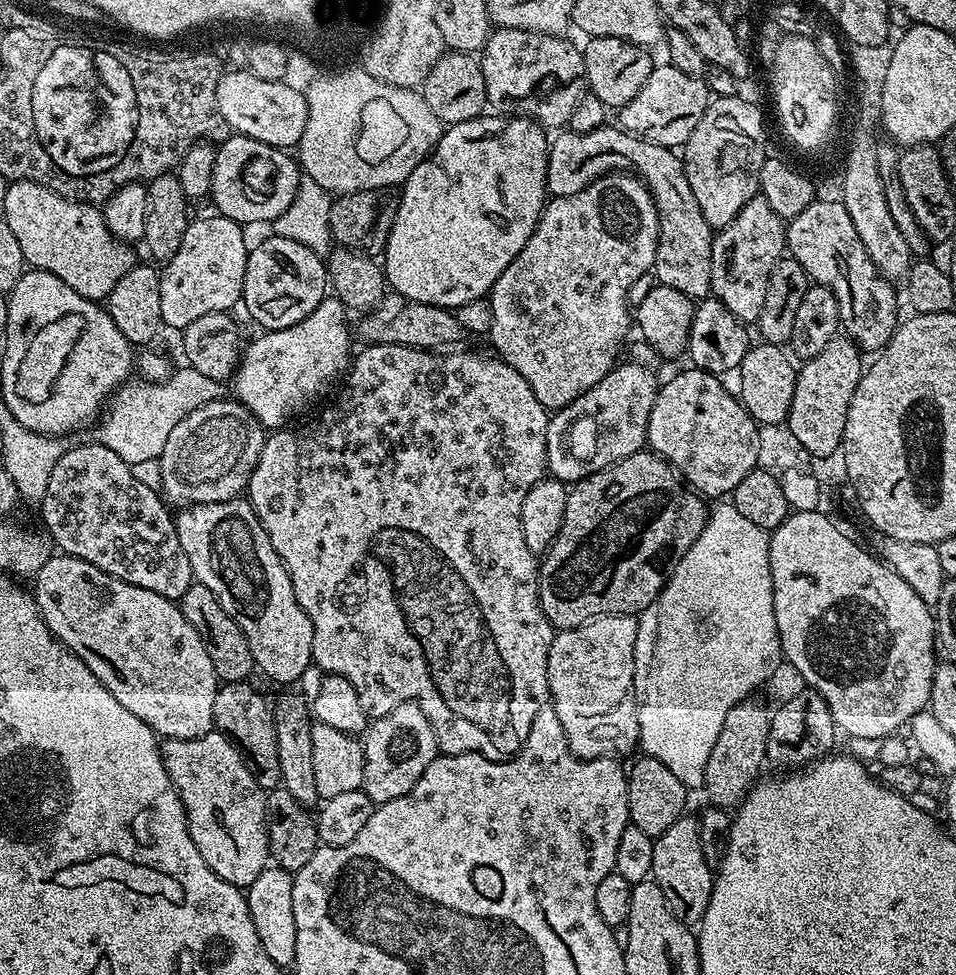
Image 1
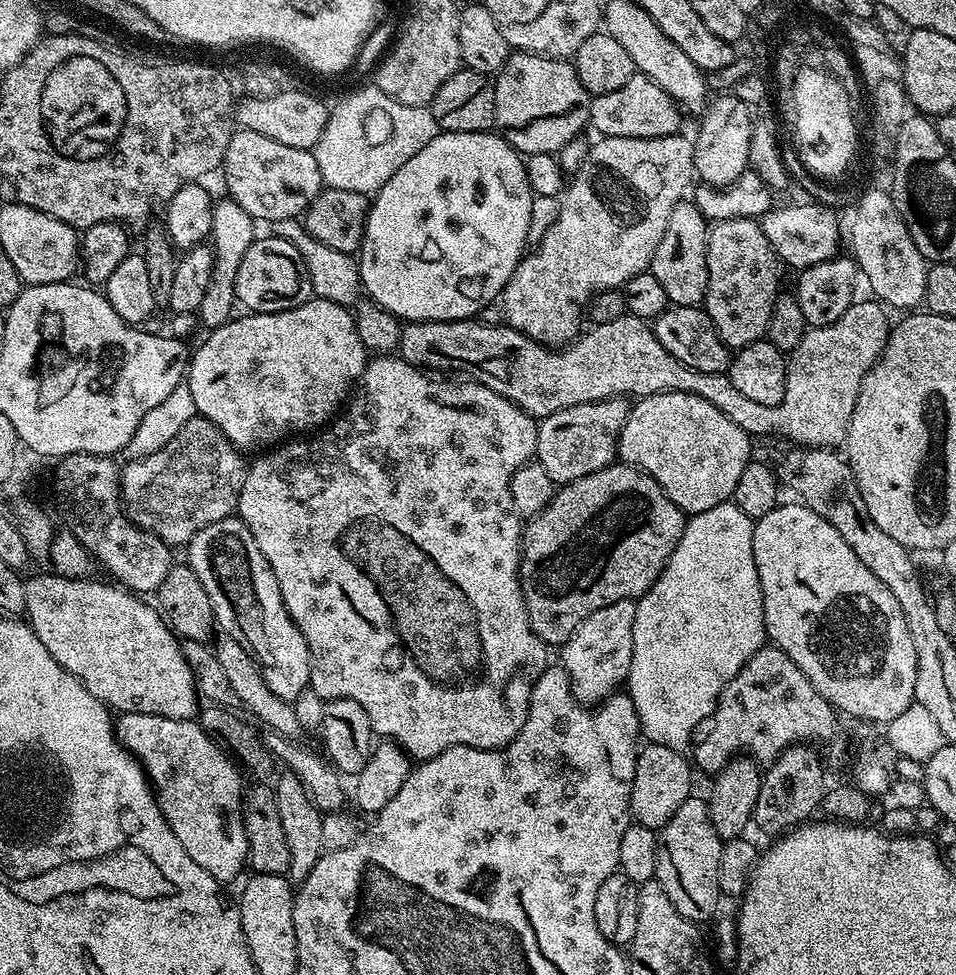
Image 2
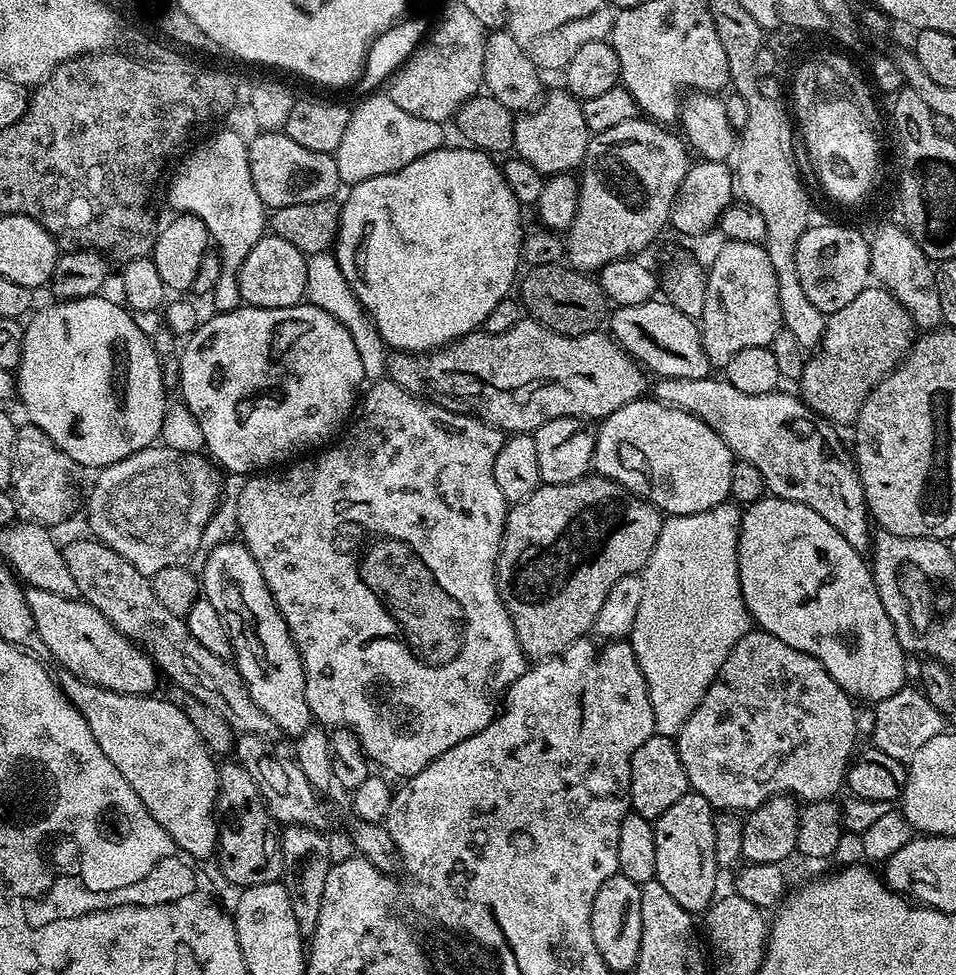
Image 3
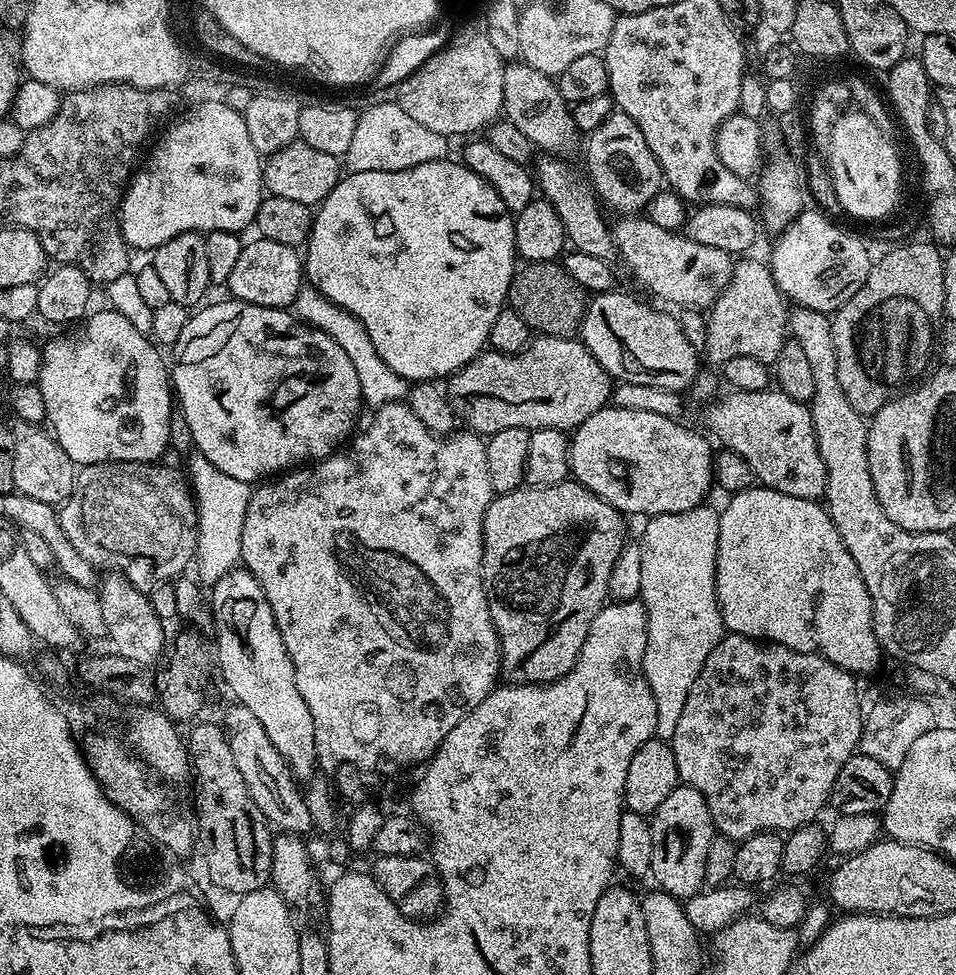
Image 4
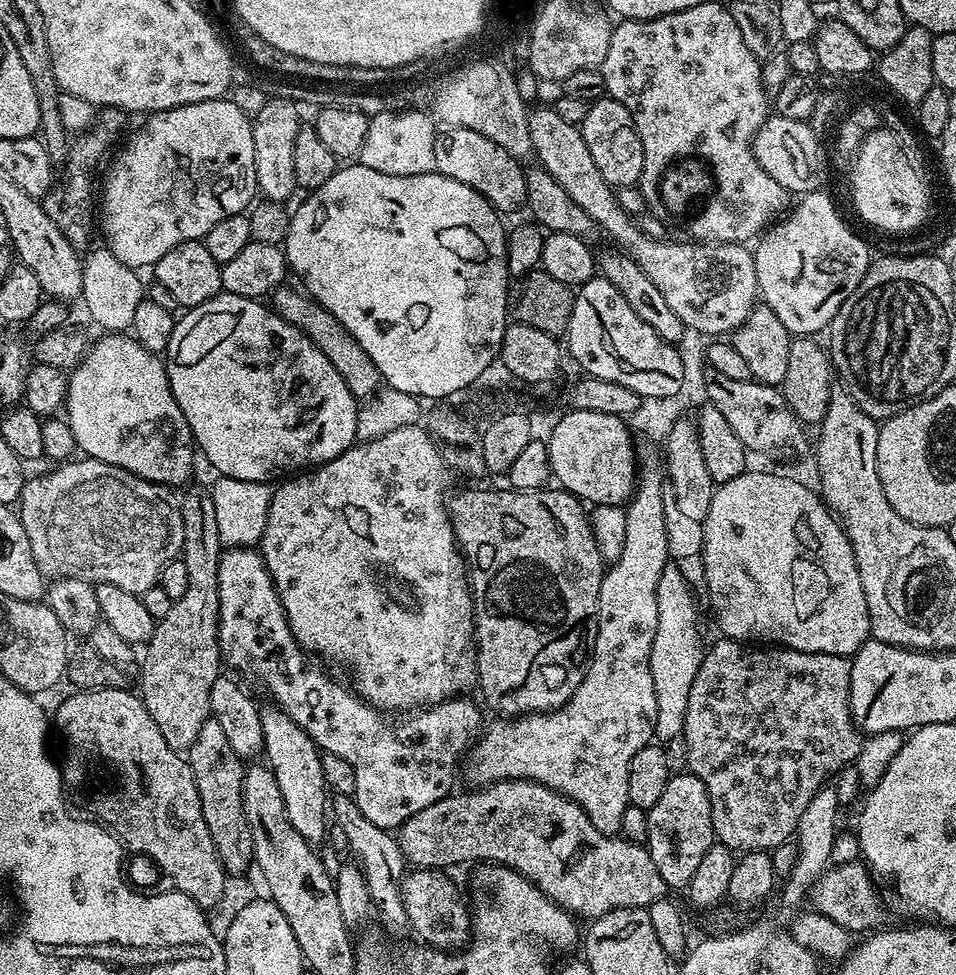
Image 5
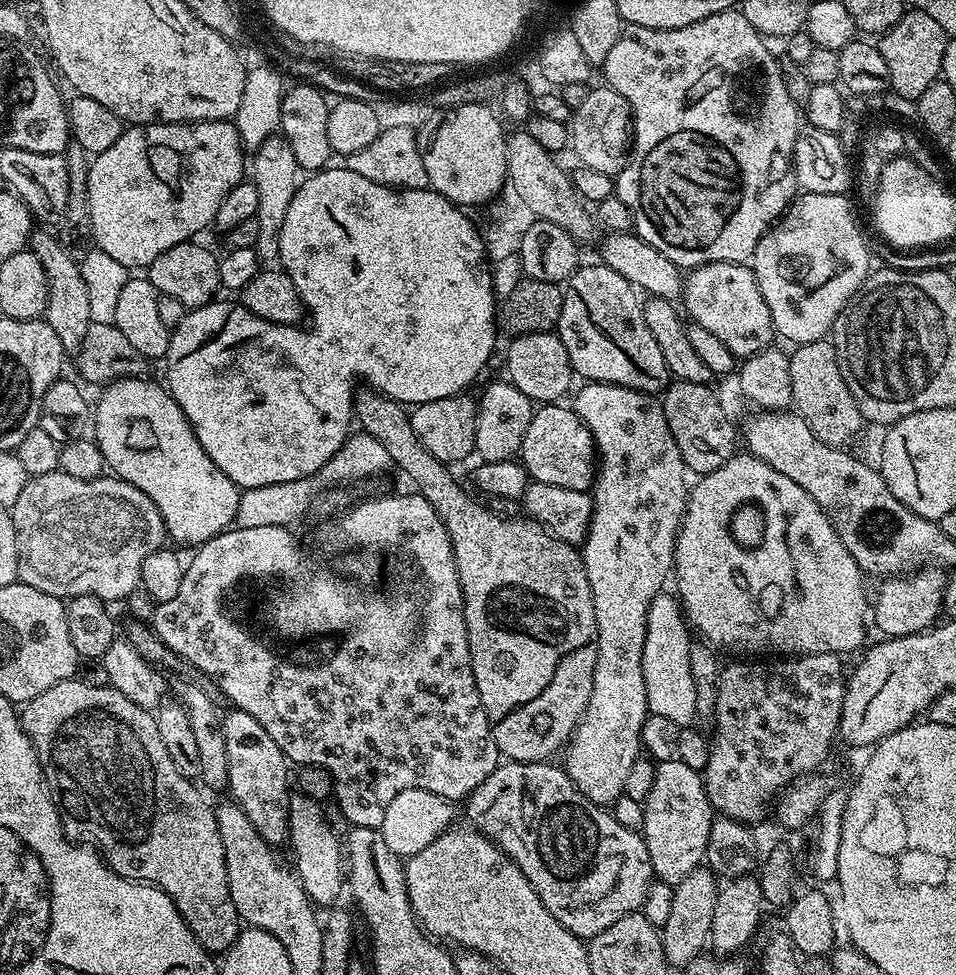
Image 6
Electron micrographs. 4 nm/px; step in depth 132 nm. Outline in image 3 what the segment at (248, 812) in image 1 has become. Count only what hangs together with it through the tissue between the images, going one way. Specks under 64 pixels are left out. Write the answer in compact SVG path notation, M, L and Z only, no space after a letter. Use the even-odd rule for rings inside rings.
M61 671L58 683L68 701L86 718L86 726L90 726L90 734L94 734L94 742L102 746L102 754L118 766L122 778L130 782L134 794L146 806L146 810L174 838L174 842L186 854L196 857L197 861L204 862L207 856L211 857L216 851L218 843L218 821L216 819L216 791L218 790L217 761L213 753L202 742L198 730L190 723L190 718L159 695L149 694L135 696L134 694L120 694L114 690L106 690L102 686L94 686L72 672Z

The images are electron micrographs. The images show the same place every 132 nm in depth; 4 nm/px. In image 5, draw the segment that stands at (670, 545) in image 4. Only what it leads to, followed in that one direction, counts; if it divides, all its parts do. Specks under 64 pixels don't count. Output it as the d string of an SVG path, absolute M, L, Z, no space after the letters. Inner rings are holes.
M674 566L662 570L658 578L658 630L654 634L654 646L650 650L650 674L654 678L654 694L656 695L656 723L654 736L657 741L672 740L681 735L686 718L686 702L690 702L690 686L694 682L694 674L698 674L702 644L700 648L700 620L696 617L696 600L694 589L682 578L680 571Z

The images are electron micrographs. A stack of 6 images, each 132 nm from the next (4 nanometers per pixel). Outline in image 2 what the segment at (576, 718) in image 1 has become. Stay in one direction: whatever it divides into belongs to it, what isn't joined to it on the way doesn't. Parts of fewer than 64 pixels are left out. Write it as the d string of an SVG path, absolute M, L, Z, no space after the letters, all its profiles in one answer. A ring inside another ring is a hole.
M636 600L614 602L610 606L602 606L602 610L594 610L594 614L587 616L570 634L570 638L559 649L559 663L568 675L568 682L572 686L572 693L585 706L595 706L608 699L617 691L616 688L625 683L630 670L630 658L634 658L634 614Z

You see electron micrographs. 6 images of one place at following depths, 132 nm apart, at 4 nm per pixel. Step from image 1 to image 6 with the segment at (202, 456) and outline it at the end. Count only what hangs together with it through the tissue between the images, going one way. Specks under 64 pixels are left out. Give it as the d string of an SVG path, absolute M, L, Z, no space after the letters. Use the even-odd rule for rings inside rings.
M57 470L50 474L31 477L22 490L18 502L10 505L10 511L16 531L16 541L18 542L19 583L34 586L34 590L42 590L42 594L50 594L51 596L61 598L96 596L105 602L123 601L132 590L141 587L140 571L142 570L142 564L146 562L146 558L150 558L150 554L154 554L158 549L165 547L166 544L164 518L158 510L158 506L154 506L154 502L150 502L150 498L146 498L146 494L142 494L142 490L138 490L130 482L121 480L111 474L102 475L97 480L83 480L82 478L70 478L70 474Z

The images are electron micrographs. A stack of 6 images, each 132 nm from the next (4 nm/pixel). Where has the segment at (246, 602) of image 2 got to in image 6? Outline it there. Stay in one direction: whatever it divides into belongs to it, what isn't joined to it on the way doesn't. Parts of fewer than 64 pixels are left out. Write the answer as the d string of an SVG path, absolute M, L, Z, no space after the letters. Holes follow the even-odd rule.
M293 795L288 802L288 844L296 855L294 871L300 878L300 885L313 905L331 906L341 899L346 888L346 868L342 863L342 840L332 830L330 816L321 801L308 796Z

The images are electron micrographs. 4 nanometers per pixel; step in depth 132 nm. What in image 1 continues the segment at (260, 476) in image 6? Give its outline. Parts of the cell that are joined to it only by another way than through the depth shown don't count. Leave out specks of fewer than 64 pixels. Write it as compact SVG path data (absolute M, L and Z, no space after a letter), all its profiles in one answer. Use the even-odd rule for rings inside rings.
M339 302L319 304L302 322L286 326L277 332L268 330L252 345L243 349L239 364L231 377L231 395L240 401L265 430L279 430L289 422L295 421L319 396L324 396L332 388L332 383L339 381L350 367L353 355L352 340L348 337L348 324L344 321L345 307Z

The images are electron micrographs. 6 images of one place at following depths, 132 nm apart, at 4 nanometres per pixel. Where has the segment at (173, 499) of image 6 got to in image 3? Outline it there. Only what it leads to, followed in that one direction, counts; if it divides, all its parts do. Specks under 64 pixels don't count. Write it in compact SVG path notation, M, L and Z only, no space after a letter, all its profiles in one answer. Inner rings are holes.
M104 294L78 298L77 300L56 300L44 309L33 311L30 319L24 324L24 341L22 342L22 358L19 368L15 369L16 390L18 400L24 403L27 419L35 427L40 427L53 442L73 459L81 469L99 470L108 468L114 462L122 462L122 458L130 458L143 448L151 448L160 440L160 431L166 411L166 391L163 388L162 370L159 366L158 354L155 353L150 337L135 325L133 313L123 303L115 304L107 300Z

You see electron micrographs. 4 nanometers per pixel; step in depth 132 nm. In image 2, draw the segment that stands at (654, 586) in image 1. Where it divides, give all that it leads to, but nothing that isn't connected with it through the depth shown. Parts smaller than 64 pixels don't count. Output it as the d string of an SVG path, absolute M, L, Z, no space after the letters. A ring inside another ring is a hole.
M613 462L607 468L598 470L594 474L586 474L582 478L570 481L569 484L557 487L552 501L537 516L533 516L527 521L526 527L522 532L522 543L520 546L520 589L522 590L522 598L526 602L528 621L532 627L533 634L540 640L543 640L545 645L553 646L552 644L556 644L555 646L563 646L570 638L572 631L587 616L594 614L594 610L602 610L602 606L610 606L614 602L636 600L644 596L650 590L650 586L654 586L654 582L662 574L662 570L666 566L674 546L678 546L678 538L682 538L685 523L686 513L678 506L674 506L674 502L670 502L670 498L666 498L662 486L658 486L658 482L654 482L654 478L650 478L650 474L641 472L639 468L631 464Z

